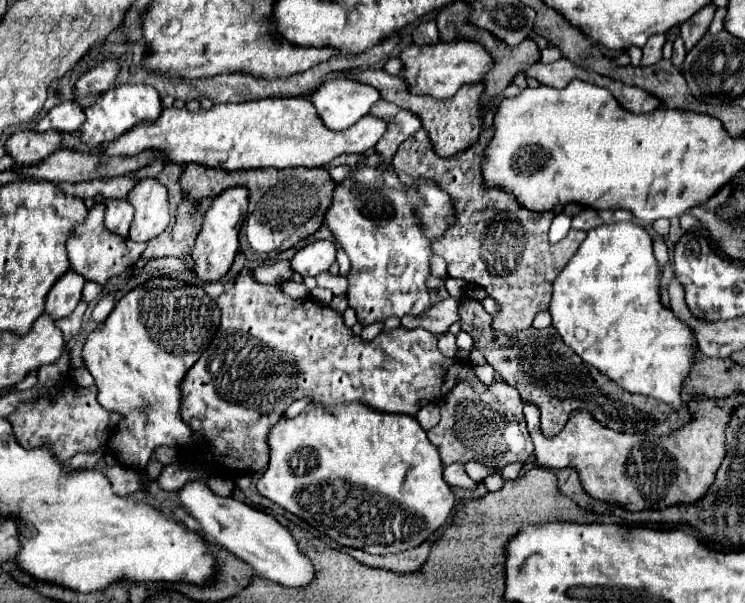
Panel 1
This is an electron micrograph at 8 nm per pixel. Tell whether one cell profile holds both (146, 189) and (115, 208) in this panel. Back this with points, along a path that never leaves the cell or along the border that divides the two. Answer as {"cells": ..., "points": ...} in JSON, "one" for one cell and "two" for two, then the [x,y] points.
{"cells":"two","points":[[126,198],[128,200],[128,203],[132,205],[132,207],[134,208],[133,221],[129,228],[129,238]]}

